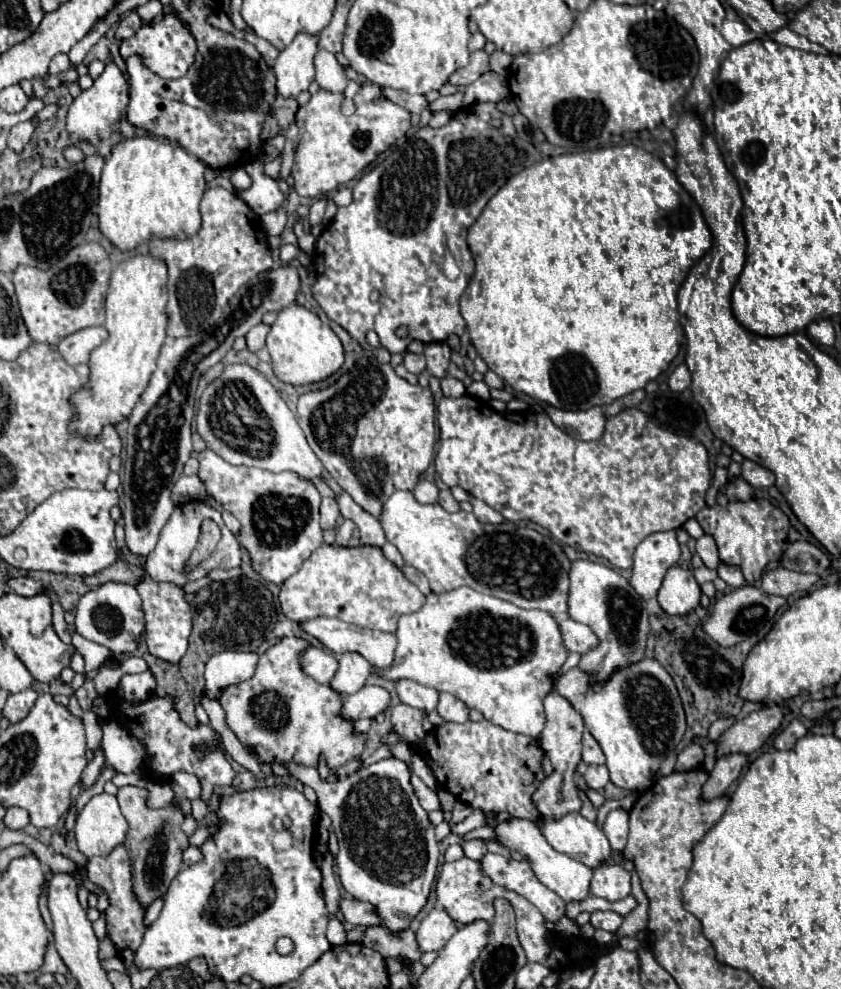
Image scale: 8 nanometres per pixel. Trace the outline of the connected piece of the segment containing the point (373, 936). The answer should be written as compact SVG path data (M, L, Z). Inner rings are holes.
M369 926L365 930L363 944L367 948L375 948L383 958L401 958L401 956L405 956L409 960L421 958L421 950L419 950L413 930L391 934L383 926Z

